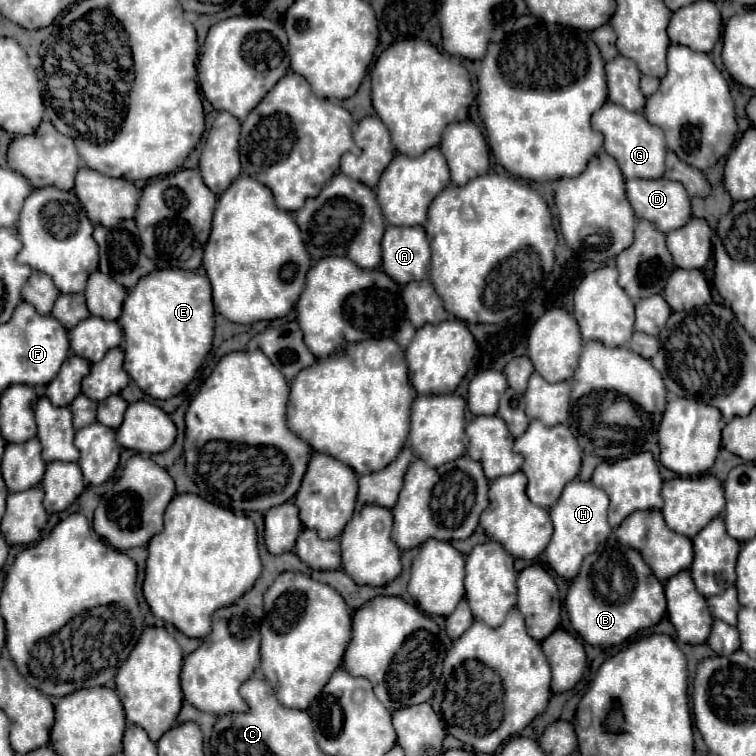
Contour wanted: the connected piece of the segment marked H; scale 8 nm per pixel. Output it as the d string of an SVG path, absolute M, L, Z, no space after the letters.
M573 479L563 489L559 501L549 509L555 531L545 549L545 555L547 555L547 563L559 577L569 581L575 579L583 563L583 557L595 551L599 543L607 541L609 533L613 531L611 525L607 523L607 507L609 507L609 497L601 487L595 487L591 481Z

